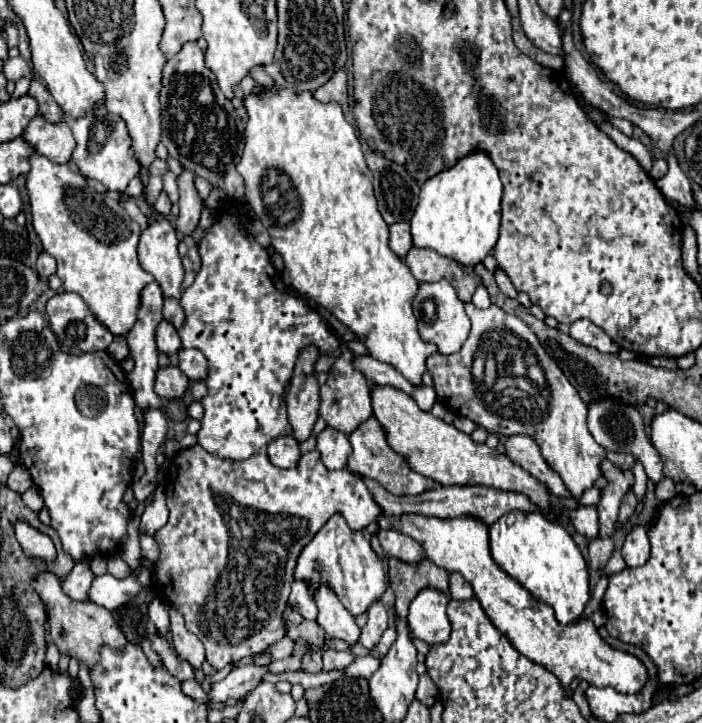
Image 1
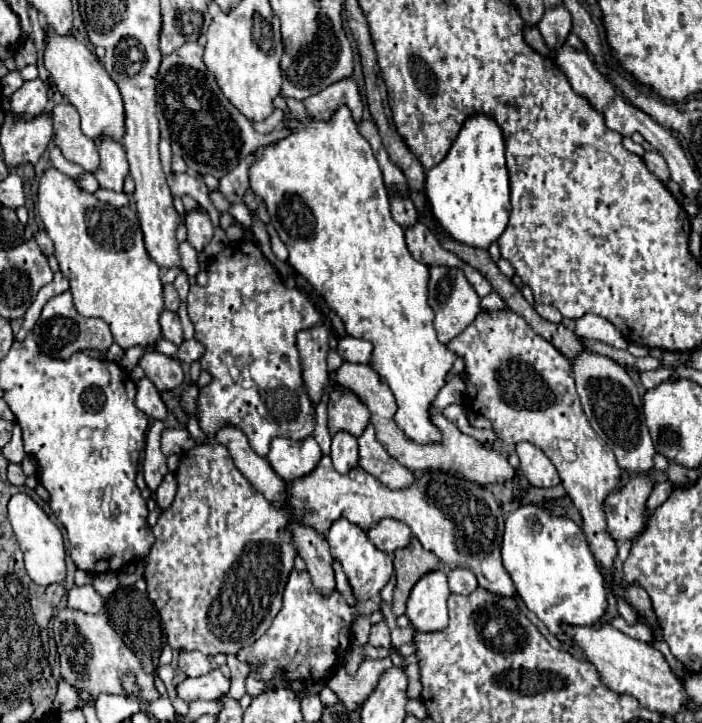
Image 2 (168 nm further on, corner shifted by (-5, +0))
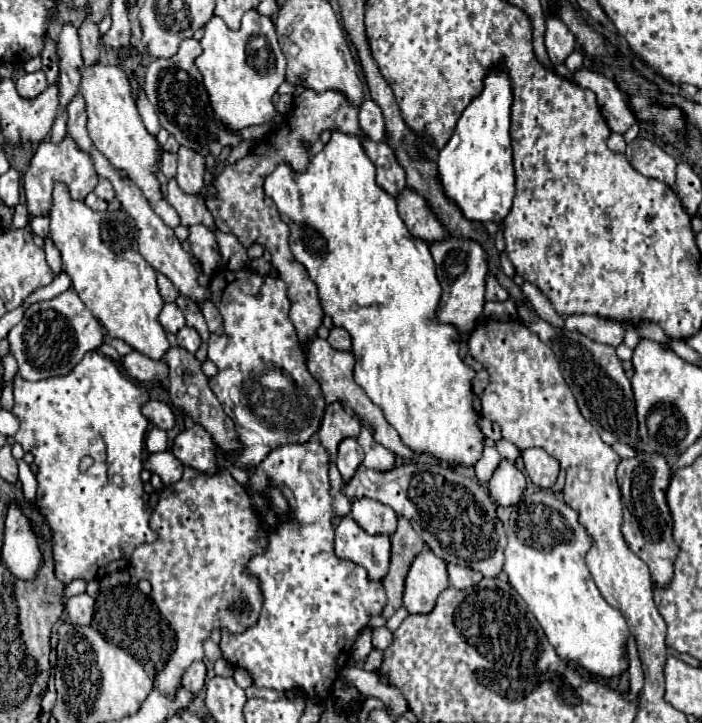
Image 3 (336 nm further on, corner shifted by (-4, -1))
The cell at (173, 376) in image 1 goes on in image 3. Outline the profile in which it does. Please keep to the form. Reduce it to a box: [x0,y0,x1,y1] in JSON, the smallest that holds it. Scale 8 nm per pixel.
[121,351,167,383]

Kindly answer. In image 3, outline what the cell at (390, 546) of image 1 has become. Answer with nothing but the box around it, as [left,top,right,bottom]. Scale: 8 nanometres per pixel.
[351,497,397,535]

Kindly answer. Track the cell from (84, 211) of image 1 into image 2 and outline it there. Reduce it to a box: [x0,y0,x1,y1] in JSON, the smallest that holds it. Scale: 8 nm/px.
[38,166,164,350]

